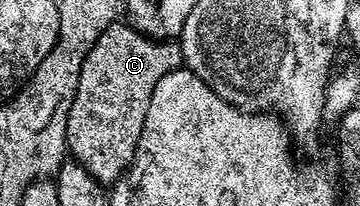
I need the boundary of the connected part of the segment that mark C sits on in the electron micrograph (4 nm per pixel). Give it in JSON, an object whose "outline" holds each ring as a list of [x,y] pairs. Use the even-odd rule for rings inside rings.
{"outline":[[[115,23],[107,27],[107,31],[95,39],[95,47],[87,51],[83,67],[79,71],[79,87],[67,115],[65,143],[68,156],[78,161],[102,186],[112,186],[113,182],[127,172],[133,161],[135,147],[143,131],[143,119],[147,119],[147,107],[151,107],[155,83],[159,83],[163,75],[182,68],[182,65],[181,47],[176,40],[146,37],[128,23]]]}

